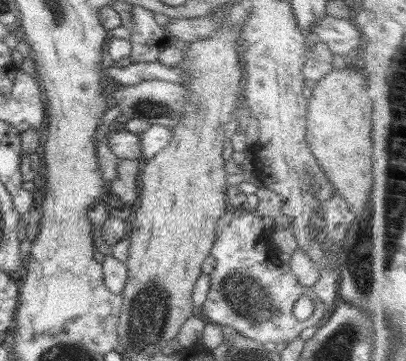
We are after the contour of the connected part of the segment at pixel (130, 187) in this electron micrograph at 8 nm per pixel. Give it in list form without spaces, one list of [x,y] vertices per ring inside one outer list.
[[[119,158],[116,177],[108,182],[108,190],[112,199],[119,198],[122,208],[130,208],[138,196],[136,177],[140,174],[136,159]]]

